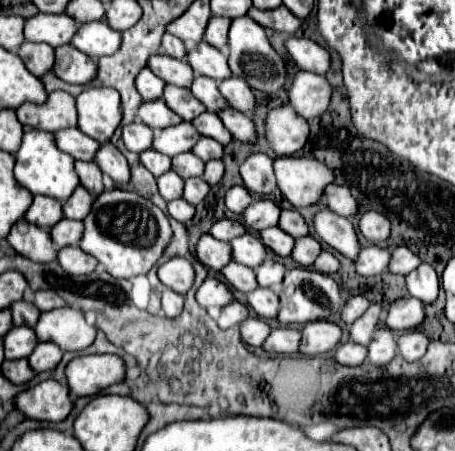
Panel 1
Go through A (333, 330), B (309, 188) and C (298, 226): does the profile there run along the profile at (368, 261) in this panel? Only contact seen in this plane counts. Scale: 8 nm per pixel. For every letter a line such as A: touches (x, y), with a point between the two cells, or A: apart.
A: apart
B: apart
C: apart

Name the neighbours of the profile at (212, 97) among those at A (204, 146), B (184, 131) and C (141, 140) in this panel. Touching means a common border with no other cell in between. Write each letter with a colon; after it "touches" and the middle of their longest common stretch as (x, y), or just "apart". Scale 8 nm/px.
A: apart
B: apart
C: apart

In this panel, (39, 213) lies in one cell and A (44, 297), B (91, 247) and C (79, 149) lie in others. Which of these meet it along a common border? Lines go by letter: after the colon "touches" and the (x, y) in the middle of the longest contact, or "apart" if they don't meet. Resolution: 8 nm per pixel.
A: apart
B: apart
C: apart

